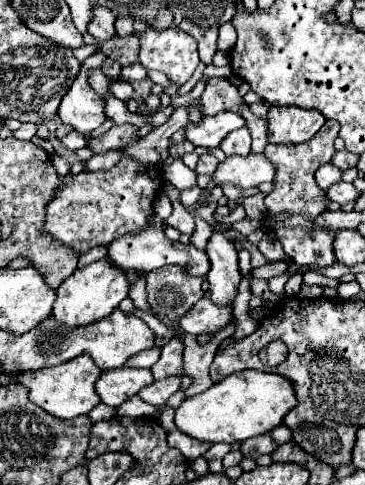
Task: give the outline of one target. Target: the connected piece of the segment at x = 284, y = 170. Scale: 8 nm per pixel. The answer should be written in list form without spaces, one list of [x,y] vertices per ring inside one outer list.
[[[326,120],[326,124],[316,132],[314,138],[310,138],[308,142],[304,144],[268,144],[266,146],[266,158],[274,164],[276,168],[276,176],[274,176],[274,184],[276,188],[266,196],[266,208],[270,212],[270,216],[274,216],[272,220],[276,222],[274,224],[274,230],[278,232],[280,236],[280,242],[282,242],[282,248],[284,252],[288,254],[288,258],[292,258],[296,264],[304,266],[304,264],[316,264],[316,266],[330,266],[334,264],[334,248],[332,248],[332,242],[334,238],[330,234],[324,234],[322,230],[312,230],[312,218],[316,218],[316,214],[320,214],[320,210],[326,210],[326,194],[316,186],[314,182],[314,172],[332,160],[334,156],[334,140],[338,136],[338,130],[340,130],[340,124],[334,122],[334,120]]]

